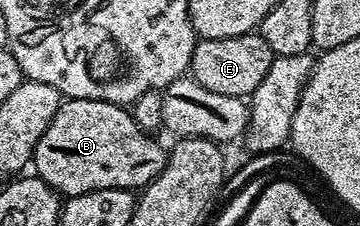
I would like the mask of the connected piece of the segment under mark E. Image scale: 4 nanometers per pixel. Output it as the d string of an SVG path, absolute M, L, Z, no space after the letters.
M256 31L234 35L230 39L200 39L194 47L188 73L198 83L198 87L206 87L206 91L214 91L214 95L234 95L248 99L258 83L262 83L266 71L270 71L273 56L266 39L262 39Z

